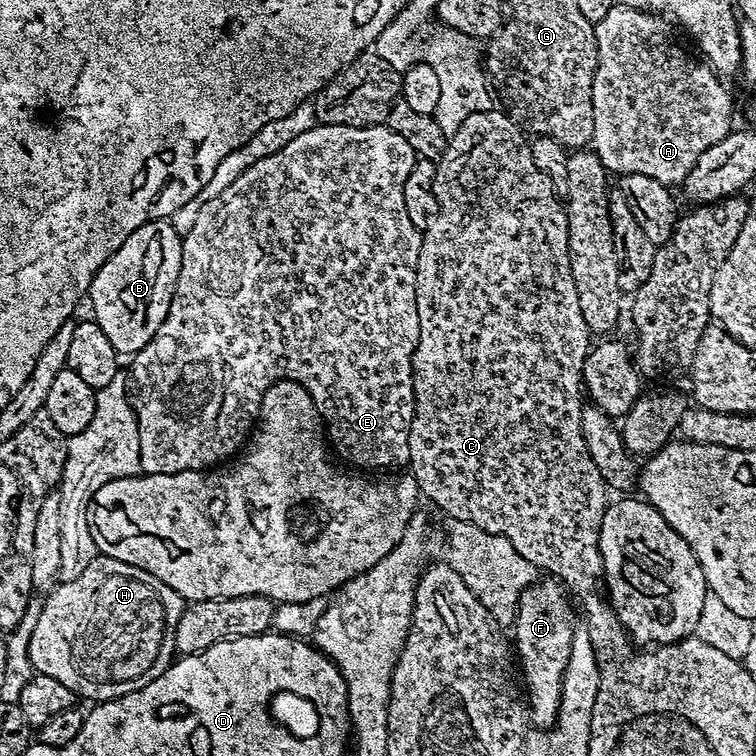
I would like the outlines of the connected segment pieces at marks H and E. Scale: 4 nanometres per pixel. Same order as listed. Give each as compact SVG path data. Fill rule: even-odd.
M98 554L90 562L90 566L86 566L86 570L82 570L82 574L78 574L78 578L57 583L45 596L48 597L45 598L44 605L39 605L38 622L35 623L34 632L30 635L29 640L29 660L32 663L32 671L41 676L55 678L57 682L62 682L62 686L66 686L76 693L77 697L84 699L85 696L86 699L92 700L88 702L113 700L119 696L130 694L134 690L142 690L142 686L157 680L177 655L174 630L178 626L178 618L182 618L186 602L173 588L166 586L166 582L154 578L154 574L150 574L138 566L130 566L126 562L118 562L114 558Z
M317 123L306 130L306 134L298 134L294 142L282 146L278 154L270 154L270 158L254 162L254 166L234 178L234 182L230 182L230 186L226 186L218 198L210 198L210 202L201 204L196 211L194 226L190 226L182 238L182 270L178 270L178 282L170 310L156 331L155 338L141 352L131 357L141 473L199 472L235 457L253 431L260 415L264 391L276 383L278 378L299 380L310 394L316 413L326 429L327 439L341 461L349 460L344 462L360 470L392 470L395 464L408 464L410 426L416 413L412 355L420 337L416 267L424 238L421 229L410 222L410 214L406 214L404 187L417 158L410 142L406 142L406 138L402 138L402 134L390 126L355 128Z

